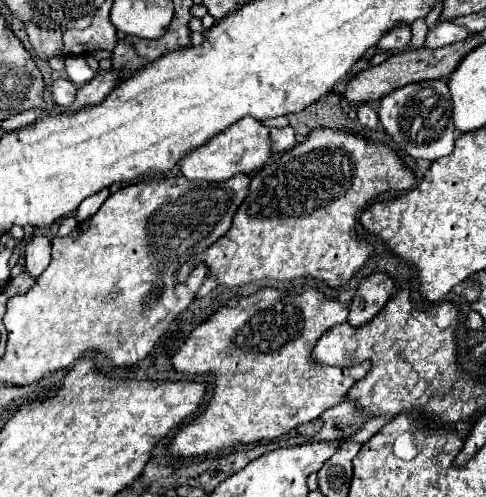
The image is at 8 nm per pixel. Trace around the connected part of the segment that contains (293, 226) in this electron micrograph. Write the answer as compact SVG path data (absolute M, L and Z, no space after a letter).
M314 130L304 142L296 144L282 156L274 156L266 168L252 176L248 196L234 214L230 230L202 252L202 264L206 264L208 274L226 288L244 286L262 278L284 282L306 276L316 278L330 288L340 288L372 252L372 248L358 248L358 236L352 234L358 212L388 190L408 190L412 186L412 172L388 146L370 144L360 136L340 130Z

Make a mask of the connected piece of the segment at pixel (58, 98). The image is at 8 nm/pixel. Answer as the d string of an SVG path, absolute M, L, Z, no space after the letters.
M58 78L52 84L52 94L54 94L54 102L56 104L68 106L76 98L76 86L70 80L66 80L66 78Z

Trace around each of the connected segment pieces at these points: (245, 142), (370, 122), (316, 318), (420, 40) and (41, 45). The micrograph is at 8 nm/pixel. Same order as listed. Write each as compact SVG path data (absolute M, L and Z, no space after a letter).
M242 118L222 134L216 134L208 140L206 146L200 146L198 150L192 150L186 154L180 162L182 174L188 180L206 180L206 182L224 182L230 180L236 174L252 174L254 170L262 168L272 156L272 142L270 142L270 130L262 126L254 118Z
M362 104L362 106L358 108L358 124L360 124L362 128L376 130L376 126L378 126L378 114L376 114L370 106Z
M264 288L248 298L240 298L234 304L218 310L212 318L196 326L184 344L172 354L172 368L184 376L212 376L214 388L206 410L194 418L190 424L180 428L170 444L166 446L172 458L190 458L210 454L222 448L232 448L240 444L270 442L276 440L300 424L316 420L322 412L344 400L346 392L362 380L370 364L356 368L322 368L310 362L310 354L318 338L332 326L346 322L348 308L338 300L324 298L314 288L304 288L300 292L282 292L274 288Z
M418 20L412 24L412 40L410 40L410 46L412 48L420 48L424 46L424 38L428 34L428 26L426 26L426 20Z
M24 24L28 40L32 44L32 54L42 60L50 60L52 56L58 56L62 48L62 32L48 32L38 28L36 24Z

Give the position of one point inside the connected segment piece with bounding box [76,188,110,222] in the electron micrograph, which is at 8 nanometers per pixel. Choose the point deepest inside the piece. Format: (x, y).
(89, 207)

